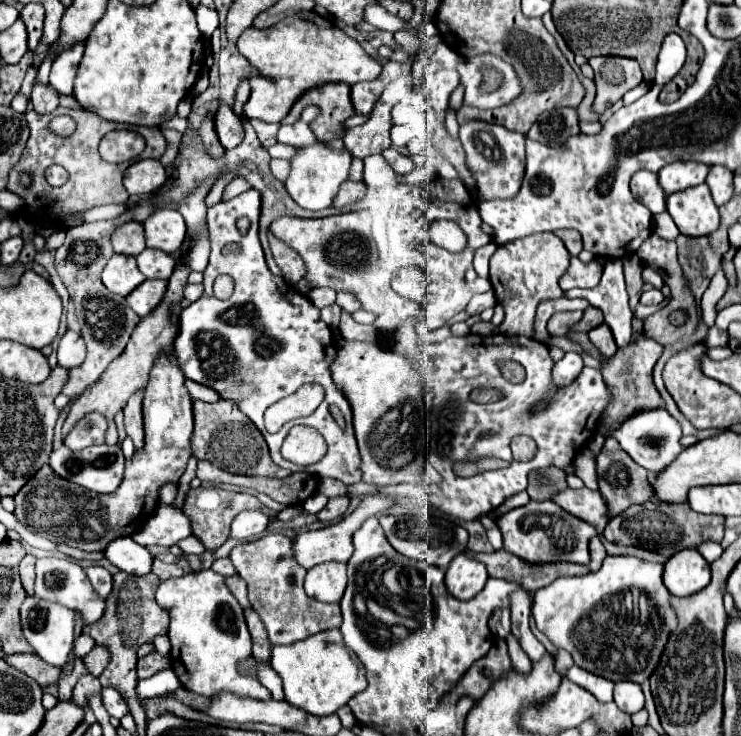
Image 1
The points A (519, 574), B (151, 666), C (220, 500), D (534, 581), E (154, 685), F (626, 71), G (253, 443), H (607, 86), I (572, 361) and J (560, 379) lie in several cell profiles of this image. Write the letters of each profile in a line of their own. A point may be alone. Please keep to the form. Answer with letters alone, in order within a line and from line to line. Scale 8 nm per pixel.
A D
B
C
E
F H
G
I J

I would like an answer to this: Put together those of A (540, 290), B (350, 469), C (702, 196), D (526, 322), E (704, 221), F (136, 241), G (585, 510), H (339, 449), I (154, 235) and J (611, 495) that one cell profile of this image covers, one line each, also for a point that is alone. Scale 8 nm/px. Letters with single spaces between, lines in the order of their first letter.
A D
B H
C E
F
G
I
J

